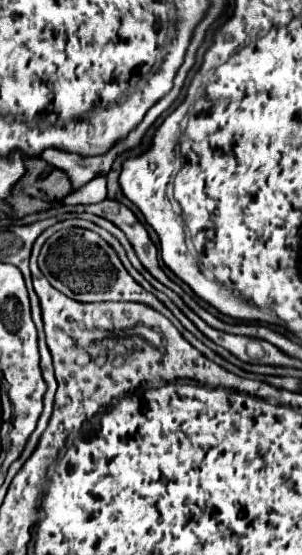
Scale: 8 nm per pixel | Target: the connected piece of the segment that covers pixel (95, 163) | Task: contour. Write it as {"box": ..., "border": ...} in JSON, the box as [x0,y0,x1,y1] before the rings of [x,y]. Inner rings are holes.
{"box":[41,61,191,191],"border":[[[183,61],[183,65],[179,67],[179,71],[177,71],[177,77],[175,77],[175,85],[173,85],[173,89],[153,107],[153,109],[149,109],[149,113],[145,115],[145,119],[143,119],[143,123],[133,131],[133,133],[129,133],[129,137],[127,139],[123,139],[123,141],[119,141],[107,155],[101,155],[101,157],[81,157],[81,155],[77,155],[77,153],[67,153],[67,151],[59,151],[59,149],[45,149],[43,153],[41,153],[41,157],[49,163],[49,165],[53,165],[53,167],[57,167],[57,169],[61,169],[61,171],[65,171],[67,173],[67,177],[69,177],[69,181],[71,181],[71,189],[73,191],[77,191],[77,189],[81,189],[83,185],[87,185],[91,179],[95,179],[97,175],[107,175],[109,171],[111,171],[111,167],[113,167],[113,161],[121,155],[121,153],[125,153],[125,151],[129,151],[129,149],[133,149],[133,147],[137,147],[139,143],[141,143],[141,139],[143,139],[143,135],[147,133],[147,129],[157,121],[157,117],[163,113],[163,111],[167,111],[171,105],[173,105],[173,101],[179,97],[179,91],[181,91],[181,87],[183,87],[183,81],[185,81],[185,77],[187,77],[187,73],[191,71],[191,61]]]}

